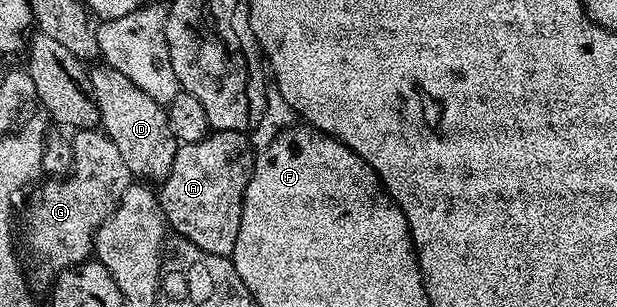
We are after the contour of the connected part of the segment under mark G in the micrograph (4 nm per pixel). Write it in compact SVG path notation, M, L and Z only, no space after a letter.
M100 129L76 131L71 141L73 169L66 177L42 181L36 187L37 195L30 200L29 211L25 214L25 246L29 249L29 262L33 265L31 278L34 283L52 283L58 274L62 274L67 268L78 266L93 254L93 237L99 227L116 212L123 192L127 192L131 185L131 175L127 164L123 164L123 156L119 156L119 148L115 148L112 140Z

